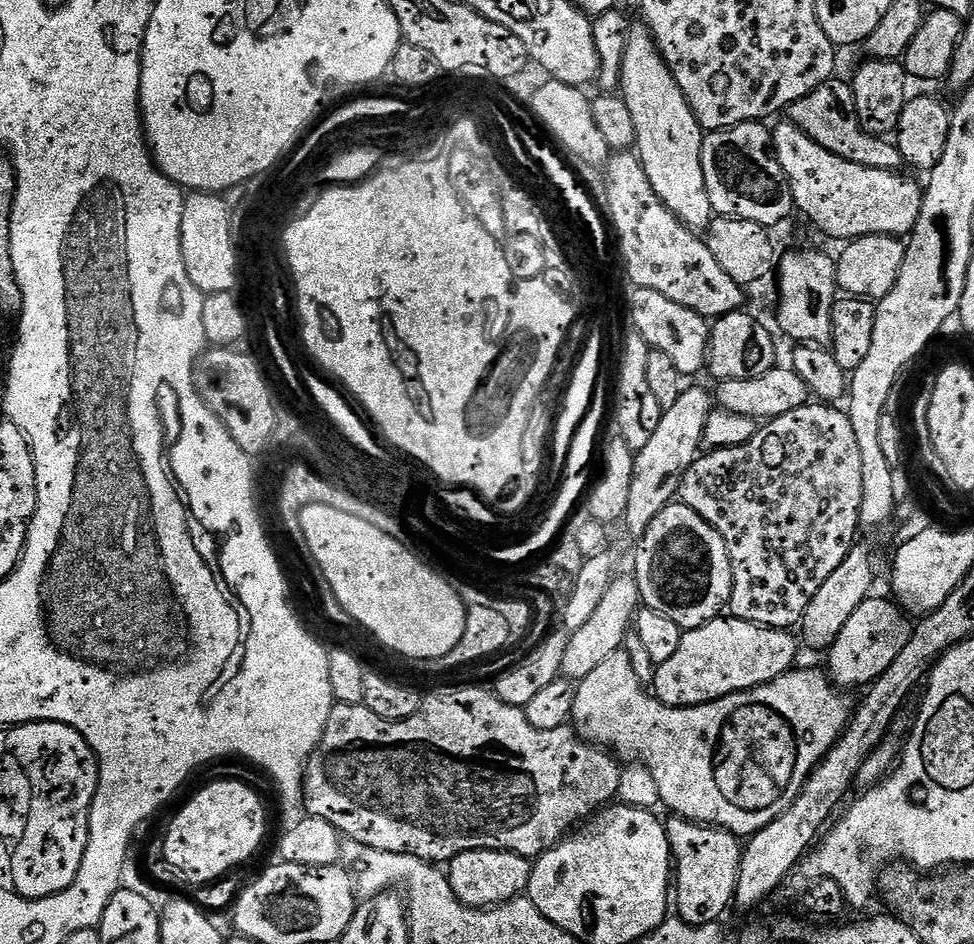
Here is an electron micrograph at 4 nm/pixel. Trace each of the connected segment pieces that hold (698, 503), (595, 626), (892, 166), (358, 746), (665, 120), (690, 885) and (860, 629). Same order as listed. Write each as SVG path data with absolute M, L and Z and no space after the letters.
M809 402L790 410L786 414L774 417L763 426L757 427L754 438L742 446L733 448L717 448L703 453L684 472L684 481L680 484L679 503L690 506L694 514L698 514L718 534L722 534L722 542L726 542L726 554L730 554L730 570L732 571L731 615L739 620L761 624L767 628L792 630L803 621L806 606L822 590L822 582L842 566L842 562L850 554L852 545L857 543L856 531L862 528L860 523L860 507L862 506L862 450L858 450L858 441L854 435L854 426L850 426L850 418L843 407L833 406L828 402Z
M617 574L612 578L612 584L606 590L602 602L598 602L598 610L590 614L590 620L577 632L572 633L570 642L566 646L566 652L560 666L561 673L573 682L585 680L610 654L621 651L624 647L624 639L628 636L634 617L641 607L640 591L636 585L635 575Z
M835 78L827 80L822 86L810 90L806 98L798 98L786 110L787 119L798 130L802 130L811 140L818 142L822 150L830 150L830 154L838 154L838 158L846 158L850 162L858 162L867 168L881 168L894 172L905 167L898 146L891 139L870 134L862 126L854 106L854 94L851 83Z
M491 687L444 688L441 692L425 695L417 712L405 720L378 718L378 714L374 714L374 710L370 710L365 704L333 703L326 730L308 763L304 765L302 805L304 804L303 811L307 815L326 818L326 822L330 822L340 831L341 837L357 840L379 852L406 854L429 862L447 862L470 850L502 850L535 858L556 847L573 829L583 825L617 799L621 769L621 761L611 751L588 743L575 727L538 730L538 726L530 726L530 718L526 718L523 708L515 708L512 704L502 702L502 698Z
M633 27L629 31L626 50L622 58L622 78L620 79L620 92L626 106L630 106L630 118L634 118L634 130L636 131L634 148L640 157L640 165L646 170L646 178L650 178L650 186L654 194L658 194L662 203L687 228L704 230L714 219L710 206L710 194L704 188L704 175L702 174L702 146L706 133L696 121L696 113L688 105L688 99L682 94L674 74L668 69L668 63L660 57L656 39L647 27L639 27Z
M693 820L667 821L668 844L674 861L674 912L688 924L710 924L733 907L738 886L741 841L724 828L695 824Z
M864 600L862 606L850 614L846 626L842 626L842 632L831 648L827 649L826 671L835 687L841 690L863 689L873 684L905 649L906 642L911 638L913 621L898 603L888 600Z

